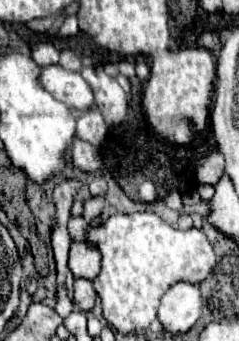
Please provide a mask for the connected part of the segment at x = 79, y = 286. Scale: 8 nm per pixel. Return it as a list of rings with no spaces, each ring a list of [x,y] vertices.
[[[76,279],[74,283],[74,303],[82,307],[82,311],[90,311],[96,301],[96,291],[92,287],[92,281],[88,279]]]

